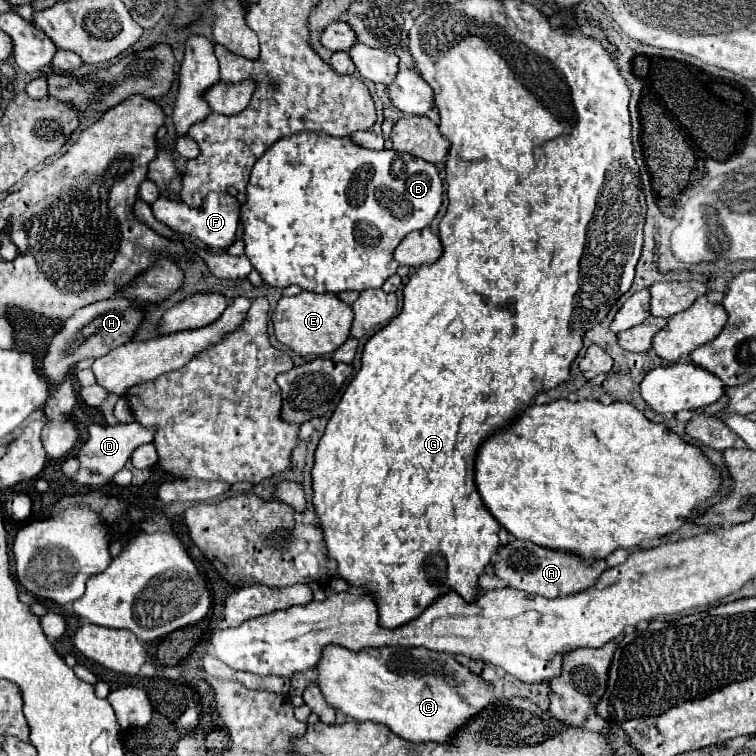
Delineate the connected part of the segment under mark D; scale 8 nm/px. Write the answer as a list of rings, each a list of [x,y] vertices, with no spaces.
[[[138,422],[116,424],[116,426],[93,424],[88,428],[88,432],[88,442],[80,448],[80,454],[78,454],[80,472],[76,476],[72,476],[72,480],[80,486],[92,486],[92,488],[98,488],[98,486],[110,482],[114,478],[114,474],[124,468],[124,464],[130,458],[130,454],[134,452],[134,448],[138,448],[140,444],[148,444],[154,438],[154,428],[144,428]]]

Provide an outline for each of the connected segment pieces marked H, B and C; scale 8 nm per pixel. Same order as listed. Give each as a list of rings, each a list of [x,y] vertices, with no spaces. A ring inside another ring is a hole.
[[[110,298],[110,300],[84,306],[82,310],[76,310],[76,314],[64,320],[60,330],[52,336],[46,356],[42,358],[42,374],[48,390],[60,386],[66,380],[70,368],[76,366],[78,362],[86,358],[100,358],[110,350],[114,350],[116,346],[130,342],[134,336],[134,330],[142,324],[142,318],[144,318],[144,312],[134,308],[124,298]]]
[[[298,132],[286,138],[280,138],[278,142],[274,142],[274,146],[270,146],[270,150],[266,150],[266,154],[262,154],[262,158],[258,158],[258,162],[254,164],[252,172],[250,172],[250,180],[246,186],[246,202],[240,208],[240,222],[244,228],[242,234],[242,242],[246,246],[244,254],[248,256],[248,260],[252,262],[252,266],[258,270],[258,274],[262,276],[262,280],[270,286],[278,286],[278,288],[288,288],[292,284],[302,286],[308,292],[344,292],[344,290],[366,290],[366,288],[380,288],[384,284],[384,280],[392,274],[396,274],[398,262],[394,260],[394,248],[400,244],[400,240],[414,230],[426,228],[432,218],[438,214],[440,204],[442,204],[442,178],[440,172],[434,164],[410,156],[410,154],[400,154],[392,148],[386,150],[370,150],[364,148],[356,142],[352,142],[350,138],[336,138],[330,134],[322,134],[322,132]]]
[[[328,646],[318,664],[318,686],[330,706],[342,710],[354,720],[370,720],[388,726],[394,734],[410,742],[438,742],[454,744],[454,734],[476,718],[490,704],[498,702],[498,688],[486,682],[480,674],[470,674],[470,670],[454,660],[452,654],[434,652],[426,648],[366,648],[354,654],[340,646]]]

